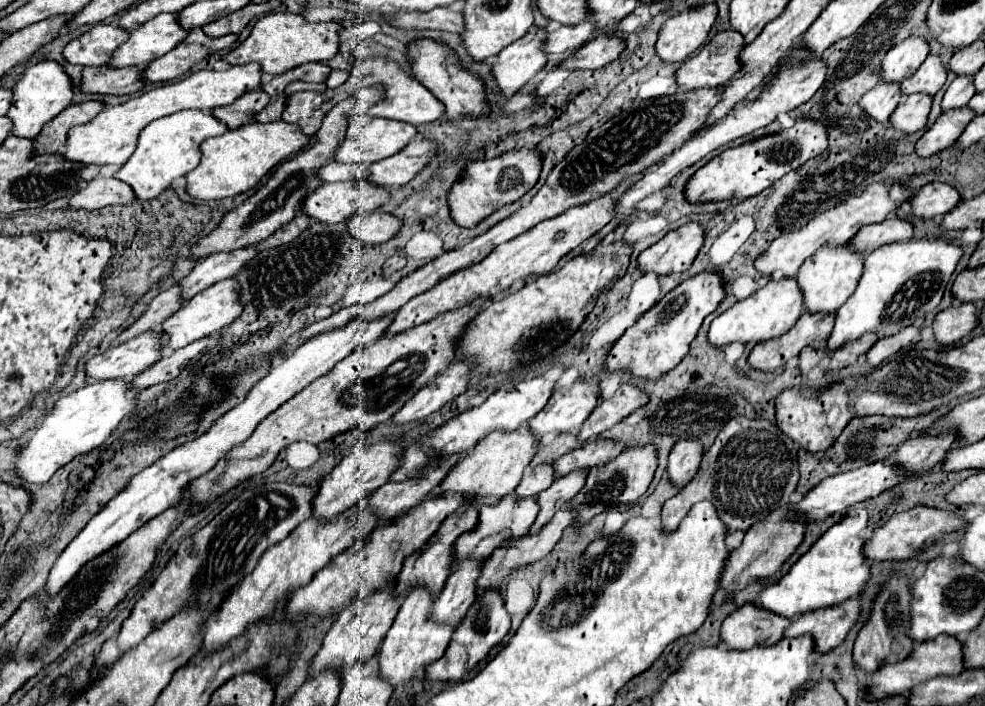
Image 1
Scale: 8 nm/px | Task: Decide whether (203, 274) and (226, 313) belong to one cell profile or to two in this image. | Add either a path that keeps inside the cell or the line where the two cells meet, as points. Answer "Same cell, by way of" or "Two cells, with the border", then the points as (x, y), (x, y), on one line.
Two cells, with the border (186, 301), (192, 299), (200, 291), (211, 287), (214, 283), (218, 283), (218, 281), (234, 278)

